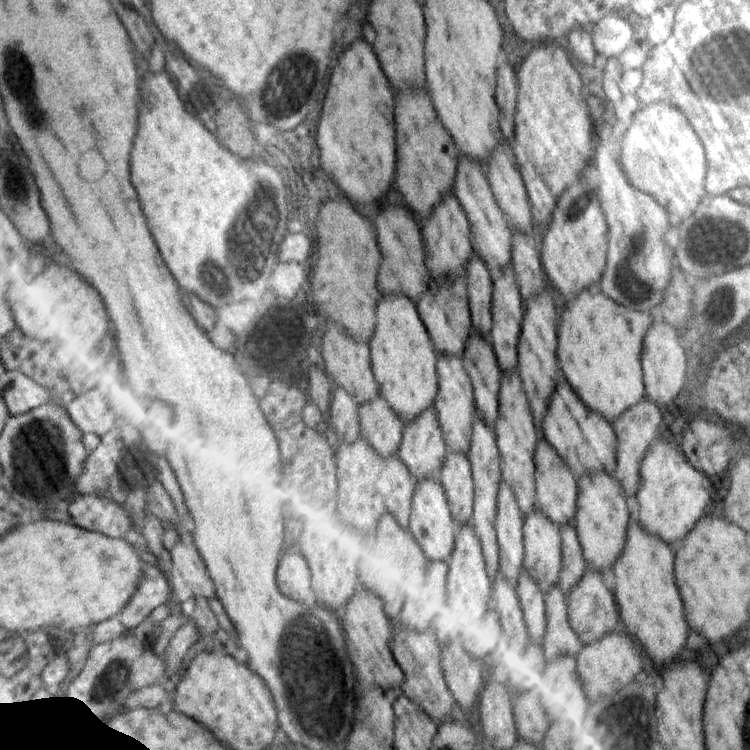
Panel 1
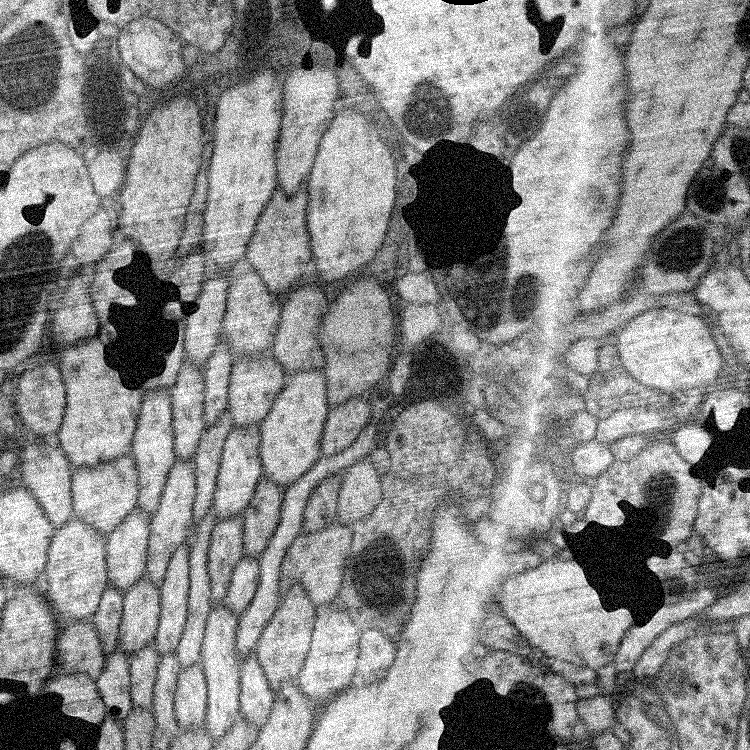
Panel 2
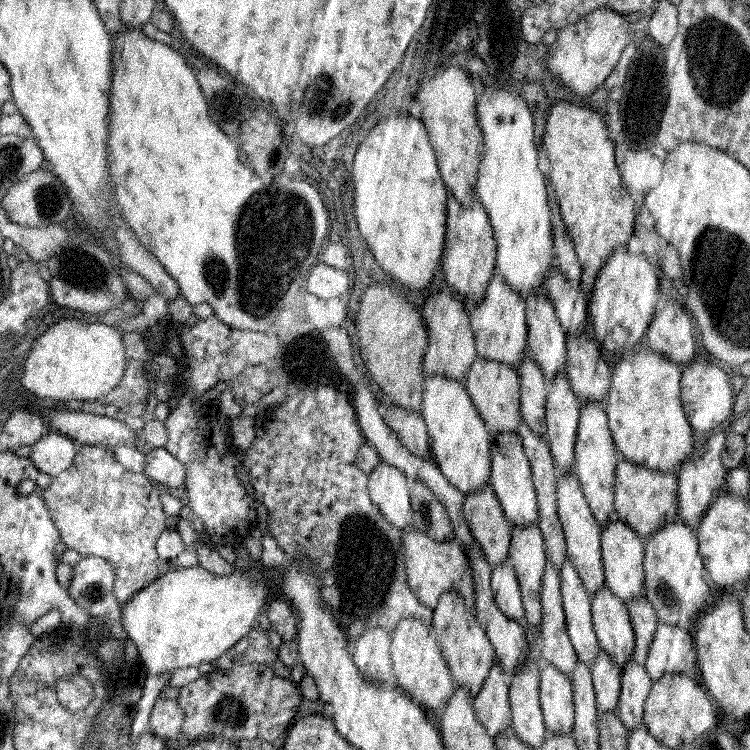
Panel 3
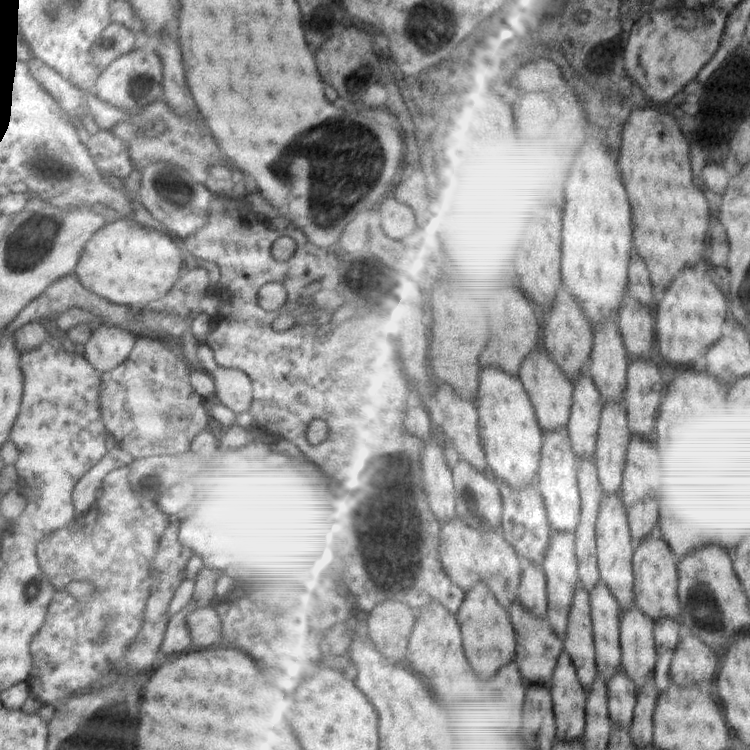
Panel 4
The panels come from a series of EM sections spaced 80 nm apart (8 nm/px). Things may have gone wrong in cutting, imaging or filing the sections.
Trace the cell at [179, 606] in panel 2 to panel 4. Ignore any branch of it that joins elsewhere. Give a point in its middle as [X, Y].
[605, 614]

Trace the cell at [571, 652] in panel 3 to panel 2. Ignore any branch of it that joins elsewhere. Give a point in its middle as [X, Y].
[189, 652]

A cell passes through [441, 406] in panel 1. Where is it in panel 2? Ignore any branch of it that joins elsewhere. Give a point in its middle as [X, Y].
[241, 469]

